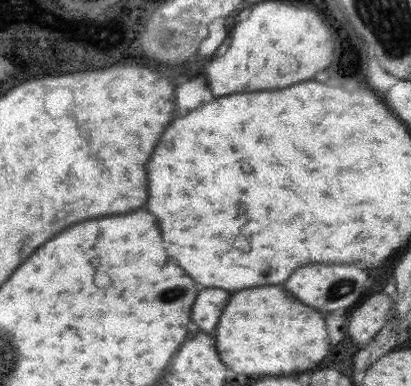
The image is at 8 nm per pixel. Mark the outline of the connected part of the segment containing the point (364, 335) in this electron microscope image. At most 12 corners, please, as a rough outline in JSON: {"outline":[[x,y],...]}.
{"outline":[[377,293],[358,306],[345,331],[368,343],[389,322],[393,300]]}

